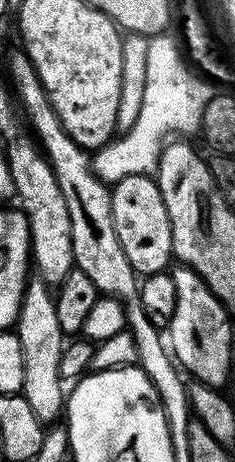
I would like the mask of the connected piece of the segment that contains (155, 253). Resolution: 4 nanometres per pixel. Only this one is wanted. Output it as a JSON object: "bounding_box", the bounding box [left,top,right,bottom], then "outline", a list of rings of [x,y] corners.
{"bounding_box":[110,175,173,276],"outline":[[[150,175],[127,176],[112,185],[110,197],[118,242],[136,275],[148,276],[164,271],[173,256],[172,238],[158,181]]]}

